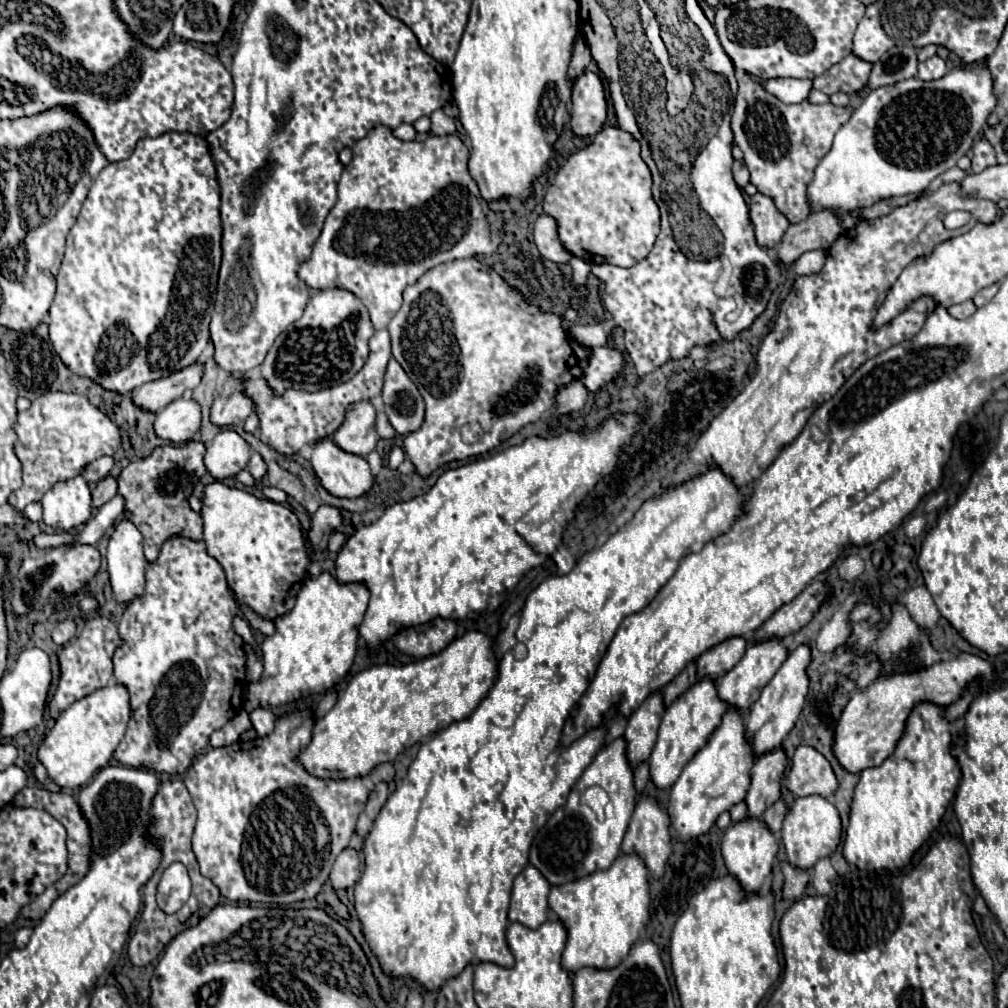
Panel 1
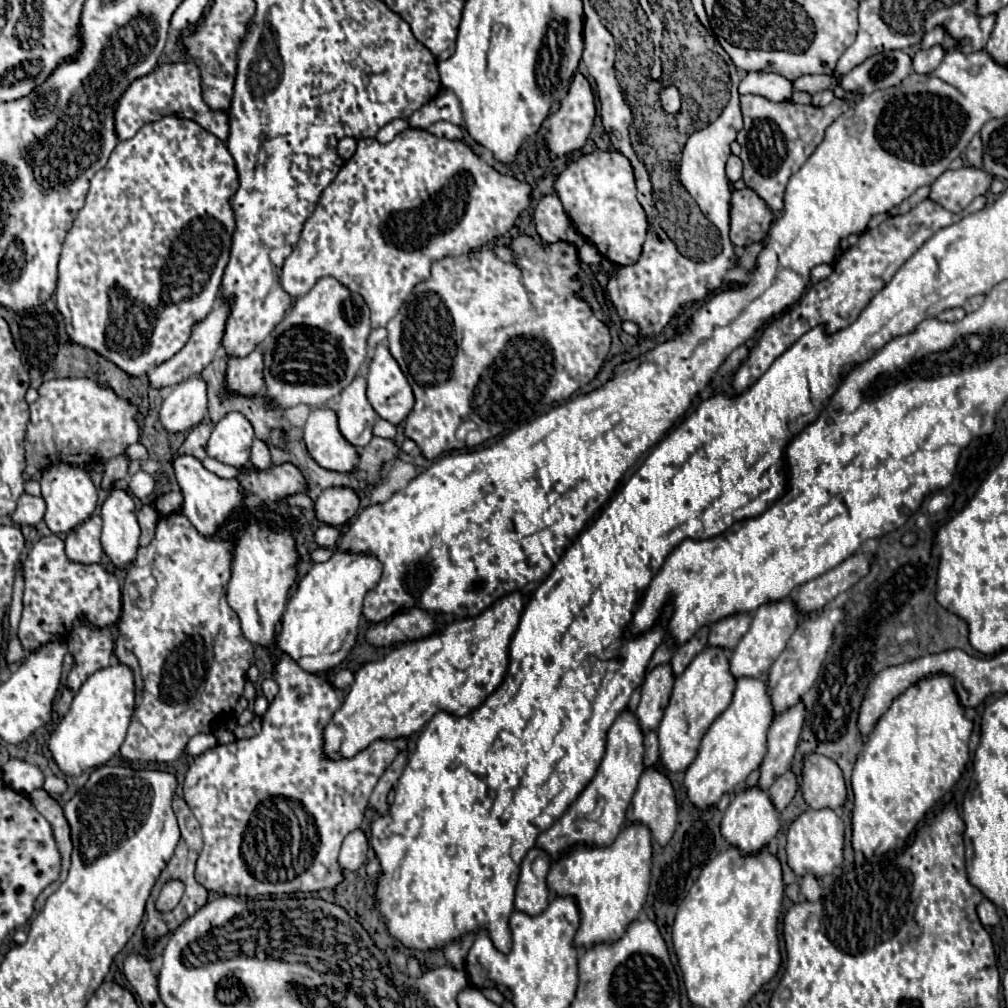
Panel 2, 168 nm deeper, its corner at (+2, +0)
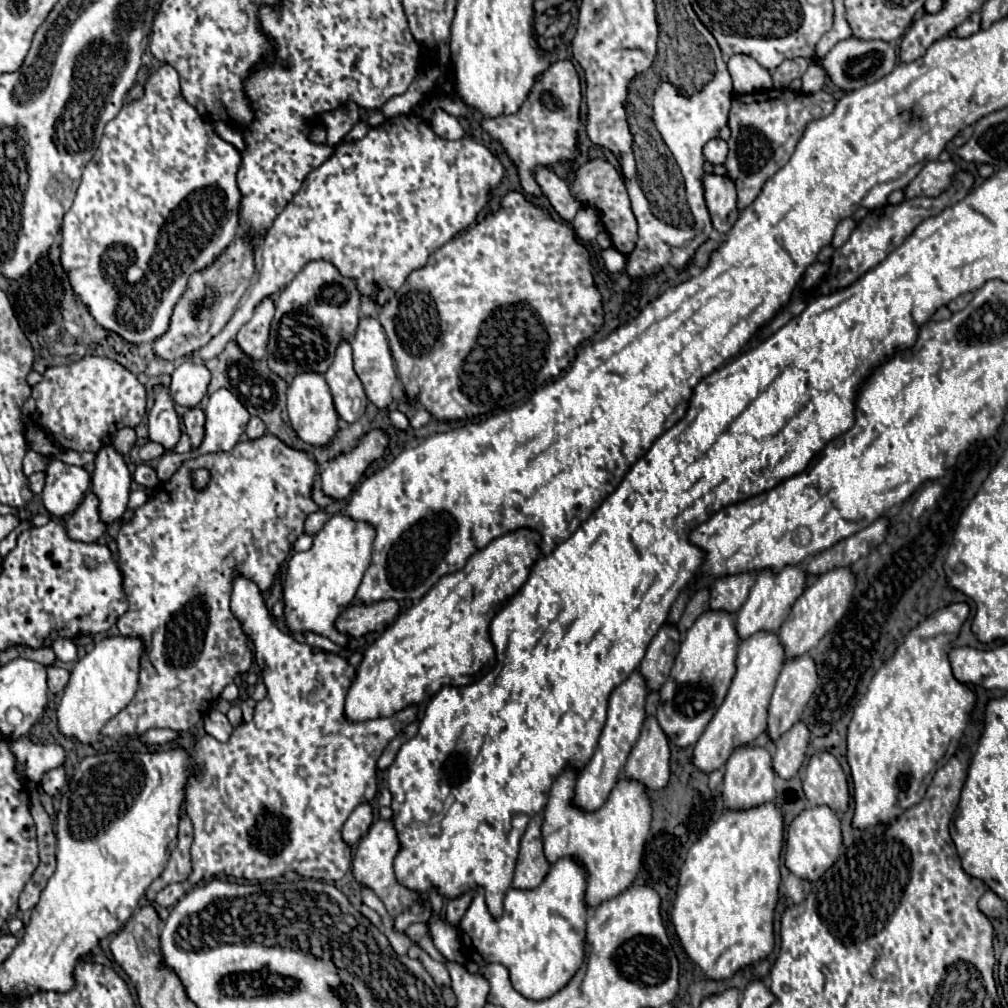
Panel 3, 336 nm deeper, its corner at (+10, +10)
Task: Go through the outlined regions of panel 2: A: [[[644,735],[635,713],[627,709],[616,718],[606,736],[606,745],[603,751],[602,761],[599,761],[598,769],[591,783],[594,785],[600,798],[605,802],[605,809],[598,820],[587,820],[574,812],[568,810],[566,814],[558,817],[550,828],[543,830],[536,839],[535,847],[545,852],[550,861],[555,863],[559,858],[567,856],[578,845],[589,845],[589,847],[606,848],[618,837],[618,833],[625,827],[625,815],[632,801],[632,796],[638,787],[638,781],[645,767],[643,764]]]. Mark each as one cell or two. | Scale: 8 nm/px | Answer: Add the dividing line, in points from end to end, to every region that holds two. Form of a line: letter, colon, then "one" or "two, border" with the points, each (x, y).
A: one

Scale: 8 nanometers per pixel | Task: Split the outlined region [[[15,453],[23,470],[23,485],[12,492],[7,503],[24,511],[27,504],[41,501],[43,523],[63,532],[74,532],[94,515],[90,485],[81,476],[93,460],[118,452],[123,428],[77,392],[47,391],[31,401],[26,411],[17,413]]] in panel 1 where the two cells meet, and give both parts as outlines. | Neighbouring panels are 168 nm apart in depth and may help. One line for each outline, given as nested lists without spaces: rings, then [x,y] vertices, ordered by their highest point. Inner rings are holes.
[[[47,391],[37,396],[26,411],[17,413],[14,430],[17,435],[15,453],[23,470],[23,485],[12,492],[7,503],[17,511],[41,501],[54,484],[81,475],[93,460],[116,454],[125,436],[123,428],[94,406],[88,397],[69,391]]]
[[[81,475],[60,481],[44,493],[43,523],[63,532],[74,532],[94,515],[90,485]]]

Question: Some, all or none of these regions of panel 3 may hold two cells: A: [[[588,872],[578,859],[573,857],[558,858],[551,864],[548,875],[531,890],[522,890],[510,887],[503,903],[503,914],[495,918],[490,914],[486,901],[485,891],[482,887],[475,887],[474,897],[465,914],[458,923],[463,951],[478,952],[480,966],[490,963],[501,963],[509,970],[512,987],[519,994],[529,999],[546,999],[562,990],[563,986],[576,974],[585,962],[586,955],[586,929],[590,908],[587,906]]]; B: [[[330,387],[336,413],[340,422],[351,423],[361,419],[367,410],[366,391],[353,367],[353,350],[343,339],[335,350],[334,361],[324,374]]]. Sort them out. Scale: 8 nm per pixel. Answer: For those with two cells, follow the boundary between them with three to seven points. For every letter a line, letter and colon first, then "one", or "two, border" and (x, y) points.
A: one
B: one

